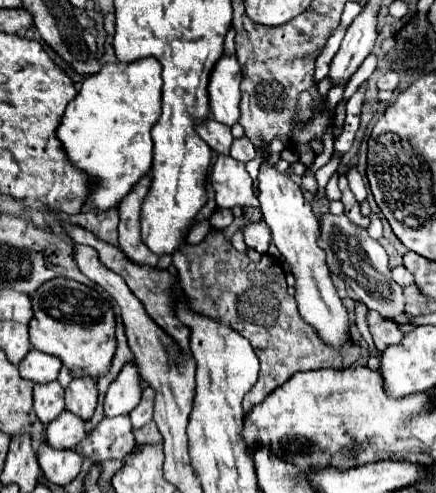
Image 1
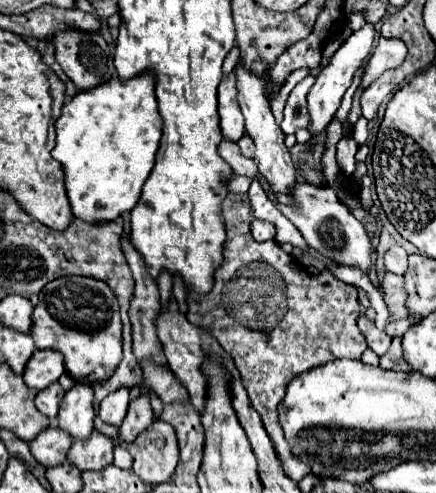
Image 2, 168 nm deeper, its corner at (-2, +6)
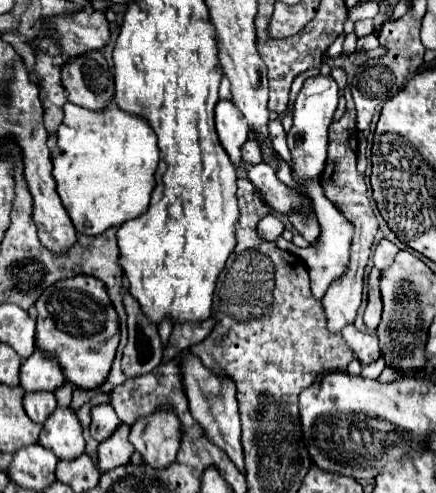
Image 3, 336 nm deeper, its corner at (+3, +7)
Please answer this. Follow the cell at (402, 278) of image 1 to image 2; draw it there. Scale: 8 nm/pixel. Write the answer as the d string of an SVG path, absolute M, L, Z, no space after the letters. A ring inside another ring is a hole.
M394 245L394 247L390 247L388 251L386 251L386 269L390 271L390 273L396 273L396 275L404 275L406 273L406 267L408 267L408 259L406 259L408 255L406 255L406 251L402 249L402 247L398 247L398 245Z

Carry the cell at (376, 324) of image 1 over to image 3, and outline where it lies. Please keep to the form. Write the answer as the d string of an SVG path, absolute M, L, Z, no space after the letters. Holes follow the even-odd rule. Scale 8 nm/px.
M353 324L347 326L347 328L341 332L341 336L343 336L343 340L347 342L347 346L351 346L351 350L353 350L355 356L357 356L357 360L359 360L363 366L375 362L375 360L381 356L377 336L367 334L367 332L359 332Z

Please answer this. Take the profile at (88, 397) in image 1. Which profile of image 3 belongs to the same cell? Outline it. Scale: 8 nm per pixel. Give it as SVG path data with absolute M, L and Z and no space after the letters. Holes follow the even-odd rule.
M57 408L43 426L39 444L59 460L75 460L85 450L83 428L71 408Z

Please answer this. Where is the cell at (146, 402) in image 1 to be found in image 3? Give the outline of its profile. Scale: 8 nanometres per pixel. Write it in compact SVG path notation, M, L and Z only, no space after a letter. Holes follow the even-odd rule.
M121 424L107 442L99 444L99 452L97 452L99 472L109 472L117 466L129 464L131 454L135 452L135 448L131 446L127 436L129 436L129 426Z

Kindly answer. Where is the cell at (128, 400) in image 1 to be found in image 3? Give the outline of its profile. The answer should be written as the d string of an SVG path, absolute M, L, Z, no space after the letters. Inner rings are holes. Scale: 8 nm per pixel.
M99 404L93 408L93 420L91 420L91 436L97 442L105 442L117 428L119 428L119 418L115 414L115 410L109 404Z

